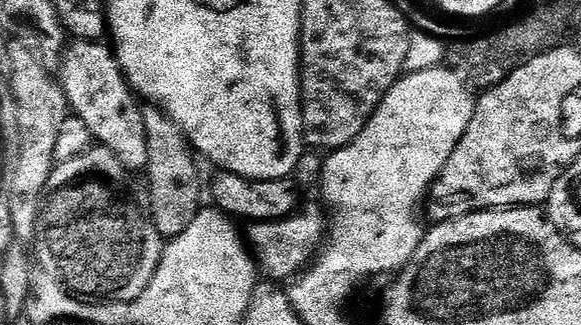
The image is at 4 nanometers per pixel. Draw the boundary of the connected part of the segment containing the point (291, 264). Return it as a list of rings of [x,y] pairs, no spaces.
[[[321,203],[310,204],[282,220],[264,220],[249,225],[244,239],[254,257],[255,265],[270,282],[290,282],[310,267],[328,236],[328,216]]]

